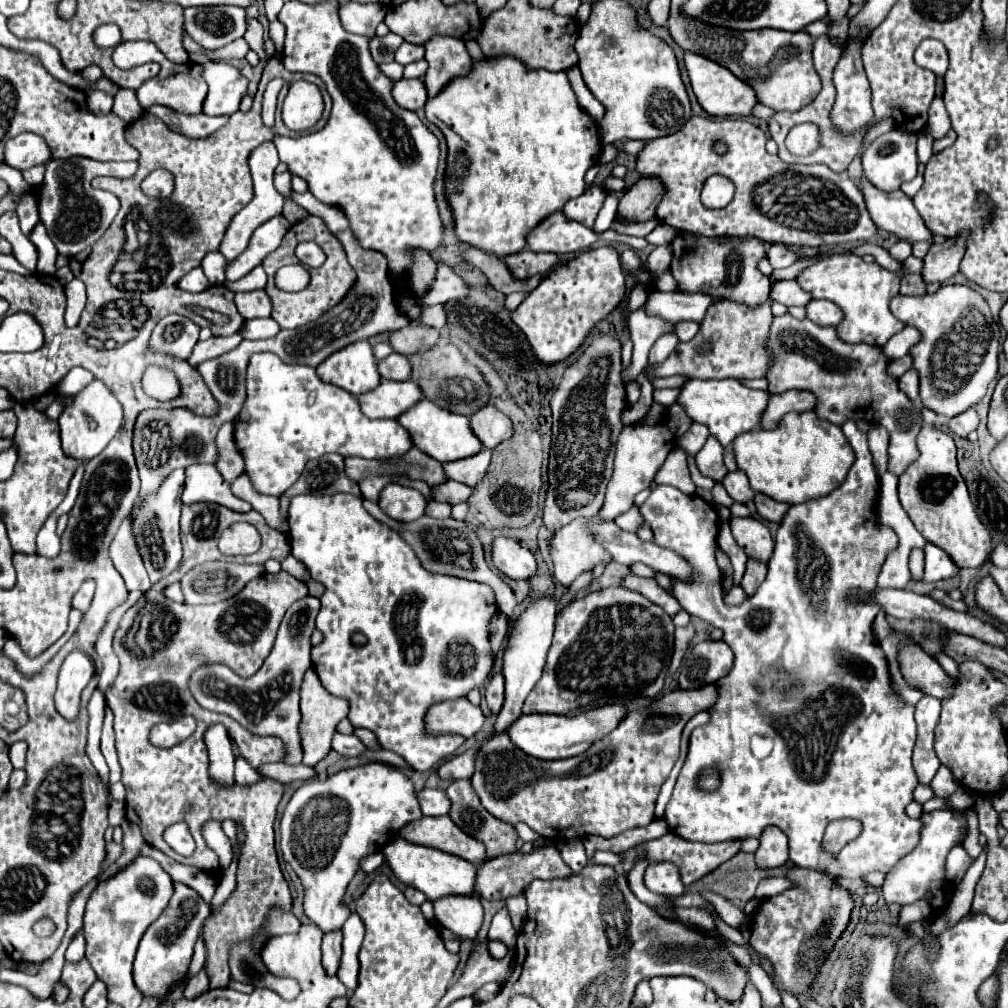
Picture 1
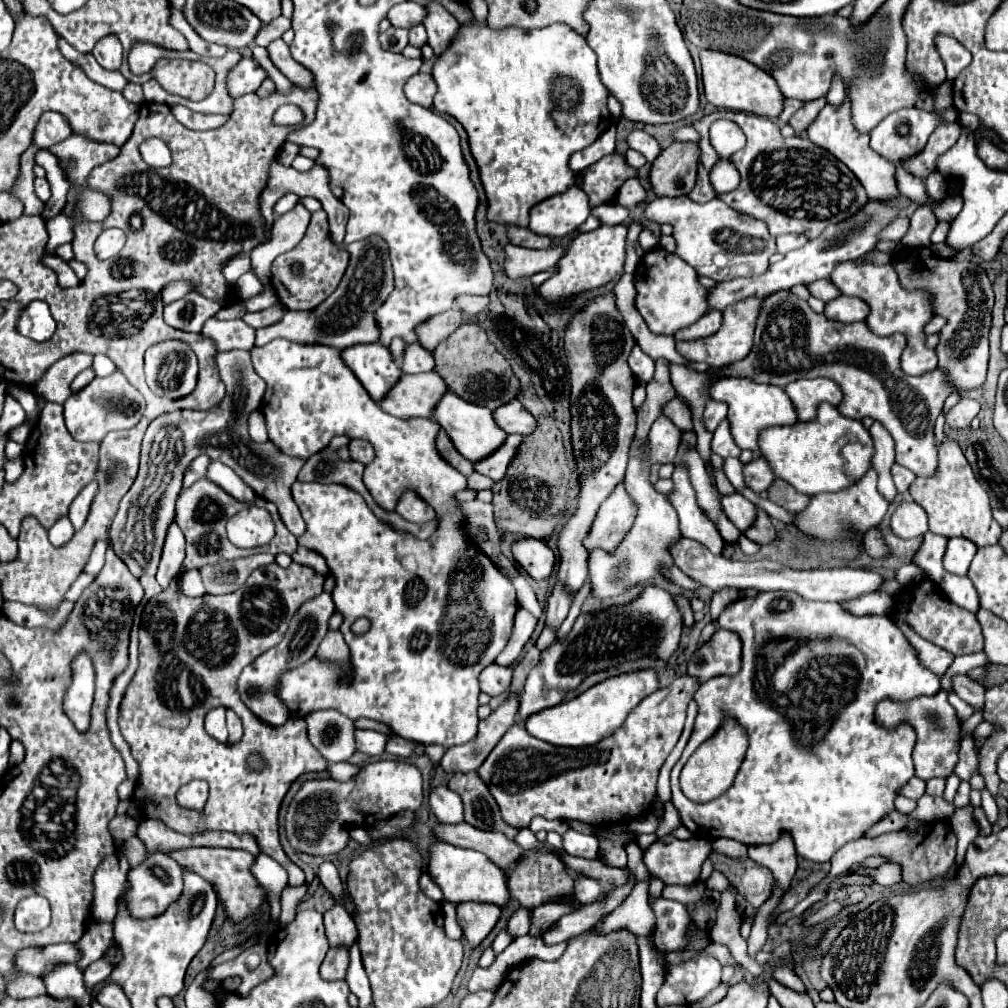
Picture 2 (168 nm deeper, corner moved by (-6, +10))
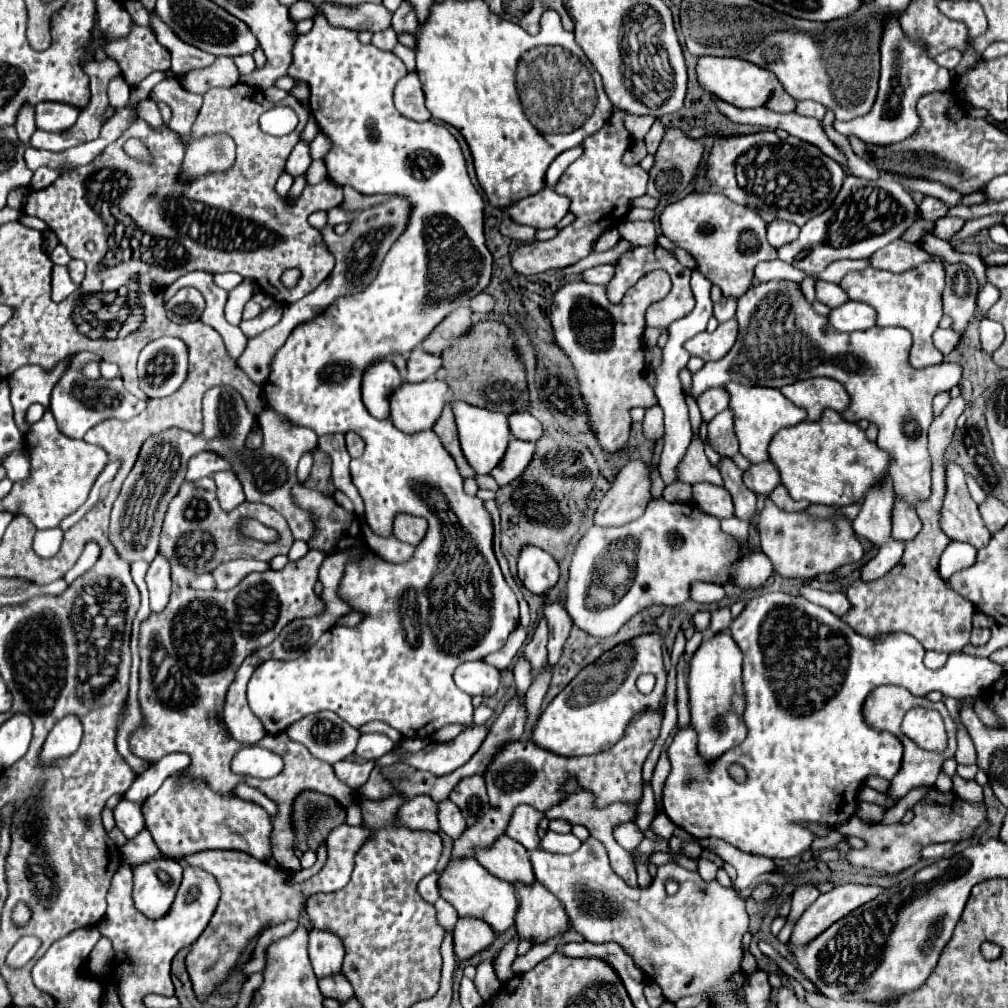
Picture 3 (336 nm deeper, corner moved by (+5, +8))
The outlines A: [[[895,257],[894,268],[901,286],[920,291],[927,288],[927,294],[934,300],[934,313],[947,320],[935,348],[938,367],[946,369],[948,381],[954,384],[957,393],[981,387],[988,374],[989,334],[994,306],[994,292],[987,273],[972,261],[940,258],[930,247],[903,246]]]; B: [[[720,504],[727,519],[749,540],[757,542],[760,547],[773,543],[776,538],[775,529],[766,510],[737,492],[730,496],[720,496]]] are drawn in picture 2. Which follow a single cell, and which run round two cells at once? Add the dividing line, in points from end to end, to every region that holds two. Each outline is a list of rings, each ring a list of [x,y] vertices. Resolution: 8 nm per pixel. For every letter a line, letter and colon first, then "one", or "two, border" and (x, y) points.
A: one
B: two, border (757, 506), (754, 519), (744, 532)

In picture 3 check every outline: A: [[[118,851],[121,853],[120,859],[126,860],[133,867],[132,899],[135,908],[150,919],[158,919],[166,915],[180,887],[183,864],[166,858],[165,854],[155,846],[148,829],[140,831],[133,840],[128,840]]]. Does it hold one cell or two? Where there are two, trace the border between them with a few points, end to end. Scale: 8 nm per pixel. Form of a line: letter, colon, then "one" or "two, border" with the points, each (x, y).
A: two, border (165, 858), (137, 863), (133, 867)

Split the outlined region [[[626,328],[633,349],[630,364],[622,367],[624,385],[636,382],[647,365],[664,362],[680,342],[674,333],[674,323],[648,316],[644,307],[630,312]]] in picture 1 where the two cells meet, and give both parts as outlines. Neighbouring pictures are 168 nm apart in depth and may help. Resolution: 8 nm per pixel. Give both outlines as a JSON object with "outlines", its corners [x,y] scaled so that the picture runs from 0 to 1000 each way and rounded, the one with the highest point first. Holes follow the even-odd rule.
{"outlines":[[[[639,305],[625,310],[623,314],[623,333],[627,337],[627,355],[623,363],[617,364],[616,376],[619,382],[631,379],[632,373],[643,362],[648,341],[657,331],[669,328],[669,320],[654,314],[643,313]]],[[[669,328],[657,331],[654,336],[648,341],[644,355],[643,362],[649,362],[655,359],[659,359],[664,351],[668,349],[668,346],[674,341],[674,337]]]]}

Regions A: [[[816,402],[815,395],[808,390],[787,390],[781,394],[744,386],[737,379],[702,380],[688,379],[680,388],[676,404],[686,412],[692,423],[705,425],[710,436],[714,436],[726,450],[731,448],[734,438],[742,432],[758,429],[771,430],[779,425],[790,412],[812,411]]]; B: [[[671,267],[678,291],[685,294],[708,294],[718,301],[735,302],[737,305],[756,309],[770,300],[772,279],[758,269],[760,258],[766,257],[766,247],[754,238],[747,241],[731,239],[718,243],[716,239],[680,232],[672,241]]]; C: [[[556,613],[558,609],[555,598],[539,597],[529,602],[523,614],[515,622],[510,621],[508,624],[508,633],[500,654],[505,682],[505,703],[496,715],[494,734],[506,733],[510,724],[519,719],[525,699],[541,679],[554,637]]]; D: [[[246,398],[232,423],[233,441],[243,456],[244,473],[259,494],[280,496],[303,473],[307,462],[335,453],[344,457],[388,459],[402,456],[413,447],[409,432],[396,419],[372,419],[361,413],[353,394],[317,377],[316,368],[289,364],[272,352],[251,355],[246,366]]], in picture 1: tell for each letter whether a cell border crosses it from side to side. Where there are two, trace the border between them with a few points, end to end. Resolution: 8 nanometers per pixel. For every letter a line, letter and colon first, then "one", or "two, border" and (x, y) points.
A: two, border (770, 394), (759, 418), (760, 426)
B: one
C: one
D: one

